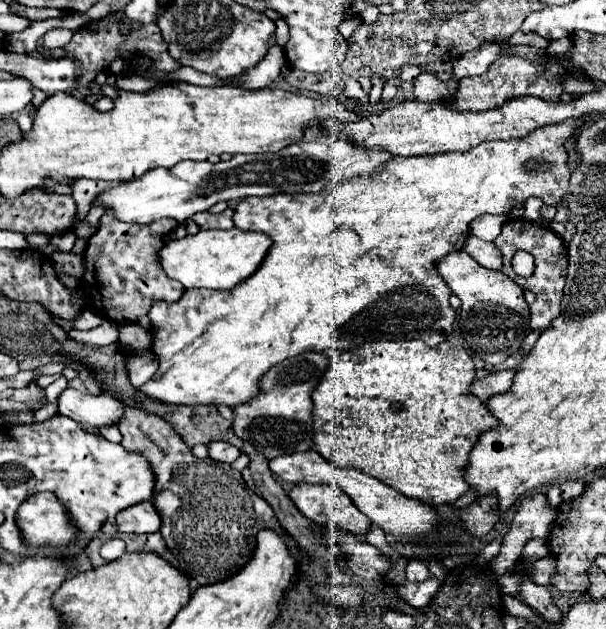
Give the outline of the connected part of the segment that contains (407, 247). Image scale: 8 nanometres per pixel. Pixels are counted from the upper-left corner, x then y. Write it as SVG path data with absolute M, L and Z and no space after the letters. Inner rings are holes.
M583 117L577 119L567 119L563 121L563 125L545 125L543 129L535 129L533 133L529 133L523 139L513 139L513 141L499 141L497 145L491 143L483 143L471 151L465 153L441 153L441 155L433 155L433 157L395 157L393 161L387 161L381 167L381 173L375 175L355 175L351 179L345 179L341 183L333 183L327 187L327 191L323 193L307 193L307 195L297 195L297 193L277 193L277 195L267 195L267 197L245 197L243 201L239 201L235 205L235 213L233 213L233 223L235 227L243 229L243 231L263 231L273 239L273 245L263 261L263 265L257 269L255 275L251 275L247 281L243 281L241 285L237 285L231 291L213 291L213 289L187 289L183 293L183 297L175 303L163 303L157 301L151 307L149 319L151 319L151 333L155 337L155 345L153 351L157 355L159 361L159 369L157 373L145 383L141 385L143 393L157 397L159 401L167 401L167 403L183 403L183 405L241 405L243 401L249 401L251 397L255 397L255 393L259 393L259 377L263 377L263 373L267 373L267 369L271 369L273 365L285 361L287 357L295 357L299 353L307 353L307 351L323 351L323 349L337 349L337 351L347 351L355 345L361 345L365 341L405 341L405 339L421 339L427 345L435 347L441 341L445 341L443 337L447 337L451 333L453 321L455 321L455 311L449 305L449 297L451 297L451 289L449 285L443 281L443 277L437 273L437 261L441 257L445 257L447 253L457 251L457 242L459 241L459 250L463 249L467 235L469 235L469 223L485 213L491 215L507 215L513 211L513 207L523 207L525 201L529 197L539 197L545 205L551 207L559 207L563 195L567 193L567 185L569 185L569 175L571 175L571 167L567 165L567 151L565 151L565 143L573 137L573 131L577 131L581 125L585 123ZM529 161L535 161L539 167L545 169L537 169L535 173L527 171Z

